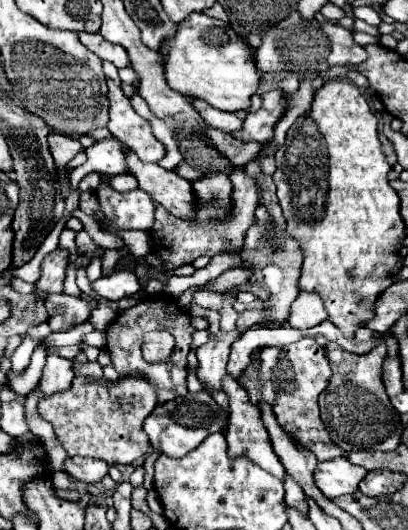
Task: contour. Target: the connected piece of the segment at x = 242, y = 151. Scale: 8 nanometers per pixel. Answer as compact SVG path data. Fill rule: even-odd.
M207 127L205 133L207 133L205 137L219 149L219 153L225 155L237 167L243 167L251 159L257 159L259 151L263 151L263 143L245 143L245 141L235 139L229 133L223 133L219 129Z

